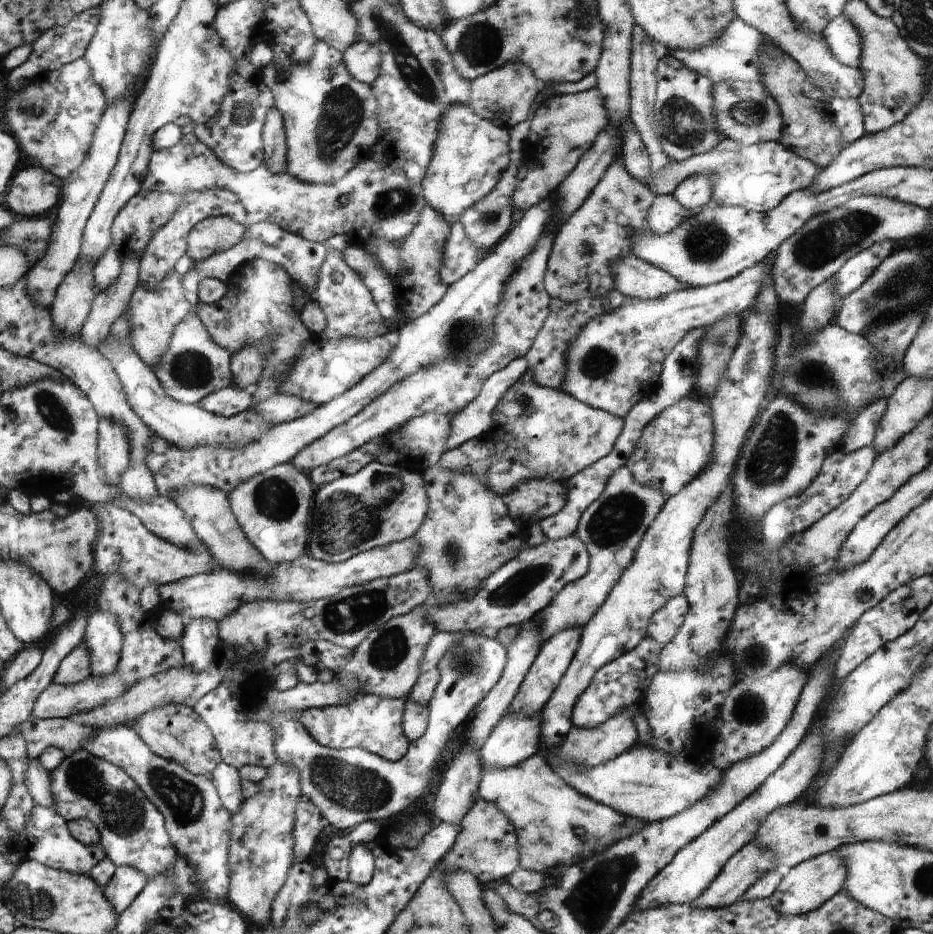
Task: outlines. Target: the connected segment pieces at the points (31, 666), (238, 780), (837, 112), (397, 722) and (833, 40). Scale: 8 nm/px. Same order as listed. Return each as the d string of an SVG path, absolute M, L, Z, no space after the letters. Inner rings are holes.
M27 646L16 659L13 659L6 669L6 676L1 680L3 692L30 678L42 664L44 653L40 646Z
M224 762L222 768L219 766L212 777L217 784L218 792L222 792L222 802L226 808L229 808L234 816L238 816L240 810L244 808L244 802L246 802L240 769Z
M834 97L828 105L834 113L836 128L842 130L846 144L850 145L865 134L862 107L856 98Z
M365 694L348 705L311 708L300 712L298 720L306 724L310 736L318 744L331 749L363 748L388 762L400 760L409 752L411 742L404 731L405 699Z
M846 14L836 15L821 34L838 61L859 68L864 50L863 37Z

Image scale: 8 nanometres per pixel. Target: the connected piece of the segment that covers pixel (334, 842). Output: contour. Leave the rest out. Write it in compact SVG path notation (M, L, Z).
M348 834L344 836L336 835L325 843L323 859L328 875L334 881L348 880L348 855L352 850L352 842Z

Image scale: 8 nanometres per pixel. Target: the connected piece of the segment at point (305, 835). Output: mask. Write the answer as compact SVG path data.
M303 798L298 800L294 810L294 864L307 862L312 856L319 839L322 826L322 813L318 806L314 806L310 800Z

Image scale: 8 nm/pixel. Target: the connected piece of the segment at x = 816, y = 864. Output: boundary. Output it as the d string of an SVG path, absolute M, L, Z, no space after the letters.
M837 850L830 851L784 870L784 877L770 899L786 916L804 916L807 912L816 911L837 895L844 886L845 878L846 866L841 853Z

